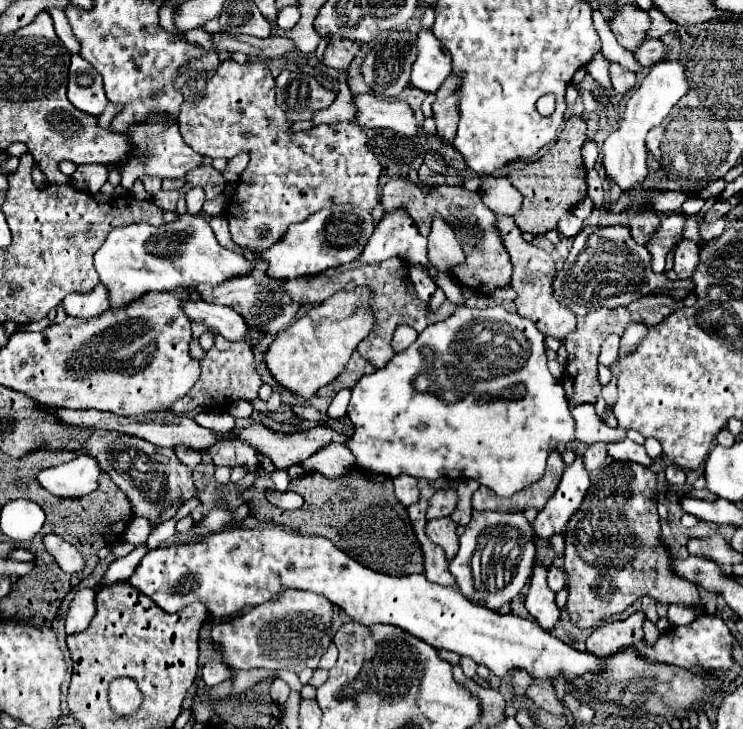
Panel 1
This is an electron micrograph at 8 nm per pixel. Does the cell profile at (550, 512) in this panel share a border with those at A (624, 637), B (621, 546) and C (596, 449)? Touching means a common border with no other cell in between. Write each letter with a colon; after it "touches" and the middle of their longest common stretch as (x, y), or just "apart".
A: apart
B: touches (578, 508)
C: touches (584, 466)

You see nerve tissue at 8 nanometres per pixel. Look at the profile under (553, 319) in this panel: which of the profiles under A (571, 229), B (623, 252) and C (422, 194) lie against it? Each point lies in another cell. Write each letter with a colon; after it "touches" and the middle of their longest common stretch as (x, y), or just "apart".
A: apart
B: touches (556, 300)
C: touches (504, 247)

